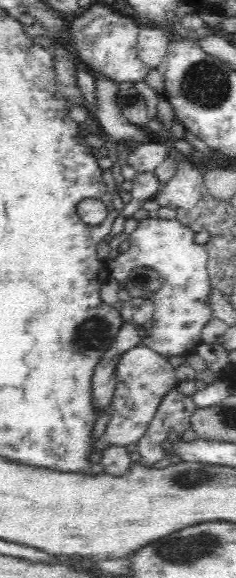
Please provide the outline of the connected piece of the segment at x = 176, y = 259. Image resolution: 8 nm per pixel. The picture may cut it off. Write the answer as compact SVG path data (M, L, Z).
M148 218L138 222L136 229L128 234L129 249L108 262L105 274L115 279L121 288L129 283L129 272L136 267L153 269L162 278L162 285L154 293L154 311L151 331L140 337L140 344L167 357L189 356L202 343L201 333L207 322L213 320L213 309L207 296L212 284L207 272L205 245L195 242L195 233L183 226L176 218L161 220Z

